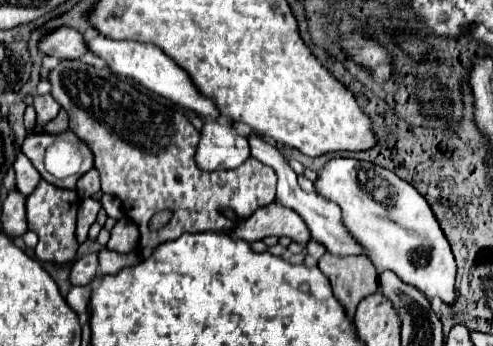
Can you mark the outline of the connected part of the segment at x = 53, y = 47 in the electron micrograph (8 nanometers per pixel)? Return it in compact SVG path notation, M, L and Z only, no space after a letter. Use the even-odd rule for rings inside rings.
M59 28L53 34L45 36L39 44L41 52L55 56L59 60L77 60L87 52L87 42L83 34L73 28Z

